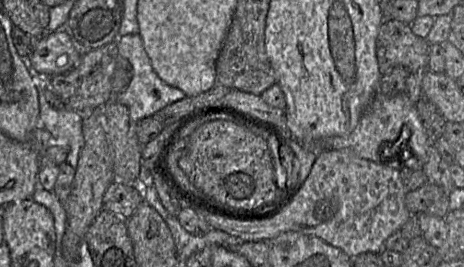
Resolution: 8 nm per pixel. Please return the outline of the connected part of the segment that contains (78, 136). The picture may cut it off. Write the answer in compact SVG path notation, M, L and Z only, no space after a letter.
M36 75L39 101L39 124L37 127L43 127L51 134L49 146L67 147L66 163L75 168L84 145L83 113L69 108L58 110L51 107L44 96L46 78L49 77Z

